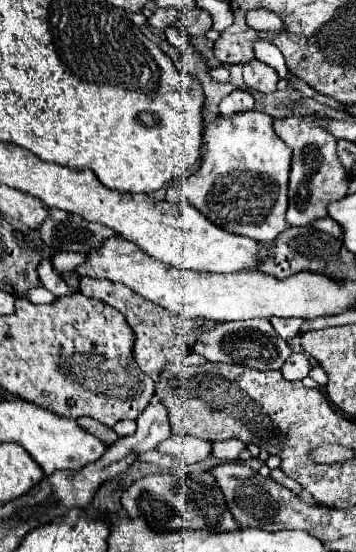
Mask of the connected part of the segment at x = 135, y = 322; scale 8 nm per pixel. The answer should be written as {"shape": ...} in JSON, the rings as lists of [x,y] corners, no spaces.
{"shape":[[[83,277],[81,279],[81,287],[79,291],[87,297],[93,299],[101,299],[107,305],[113,305],[117,311],[121,311],[129,323],[129,327],[135,333],[135,341],[133,341],[133,361],[153,379],[159,377],[159,371],[163,369],[165,363],[169,361],[181,361],[183,359],[183,351],[189,351],[195,341],[197,335],[201,331],[207,331],[213,321],[207,319],[189,319],[189,321],[181,321],[179,315],[171,315],[171,311],[151,303],[149,299],[143,299],[141,295],[135,295],[135,291],[131,291],[131,287],[123,287],[123,283],[115,283],[115,281],[107,281],[107,279],[91,279],[91,277]]]}

